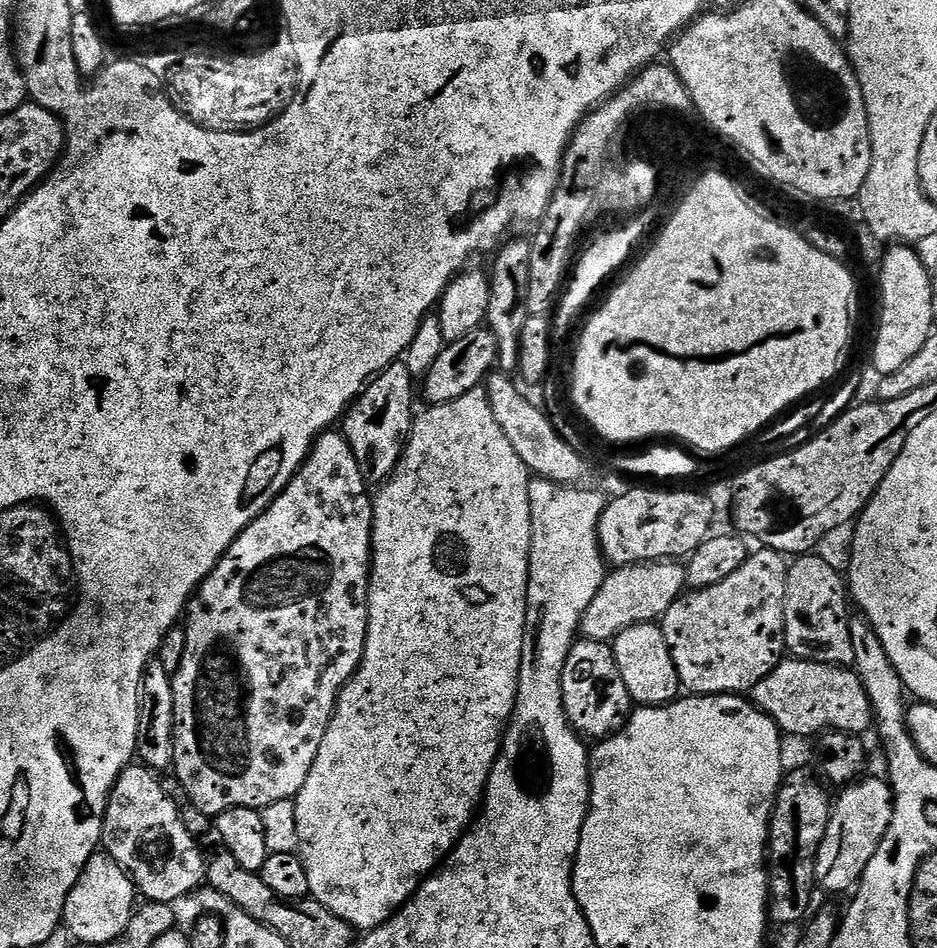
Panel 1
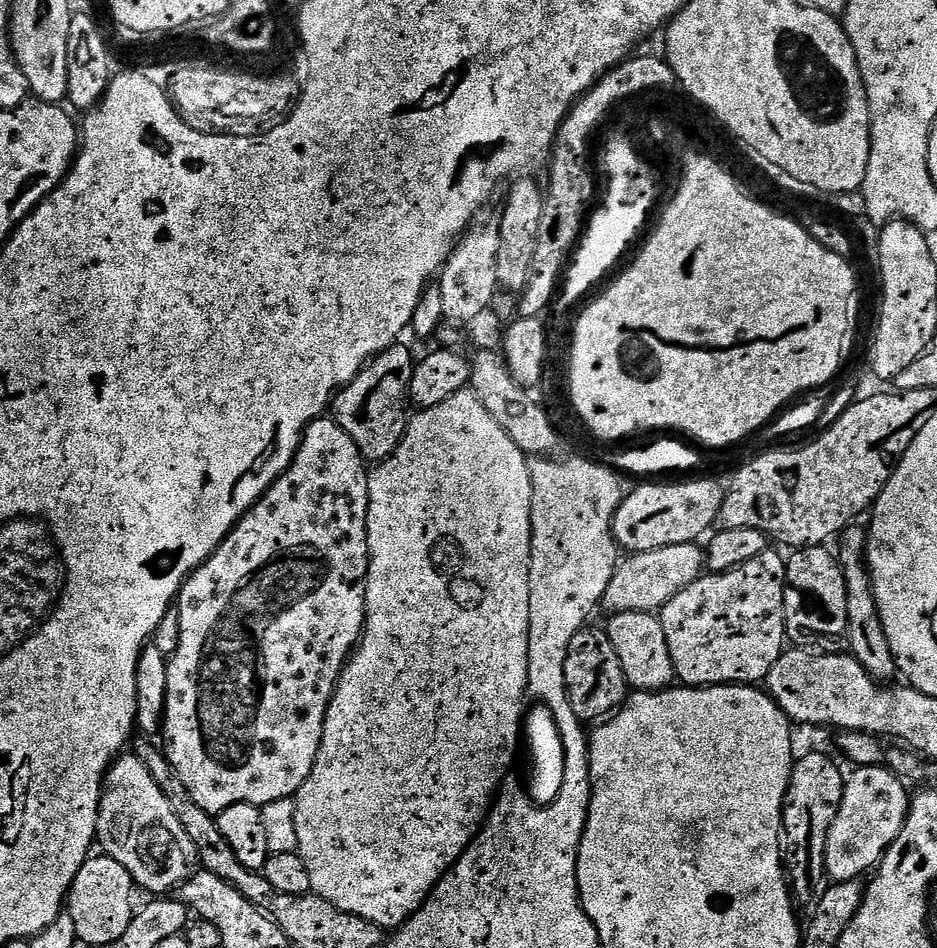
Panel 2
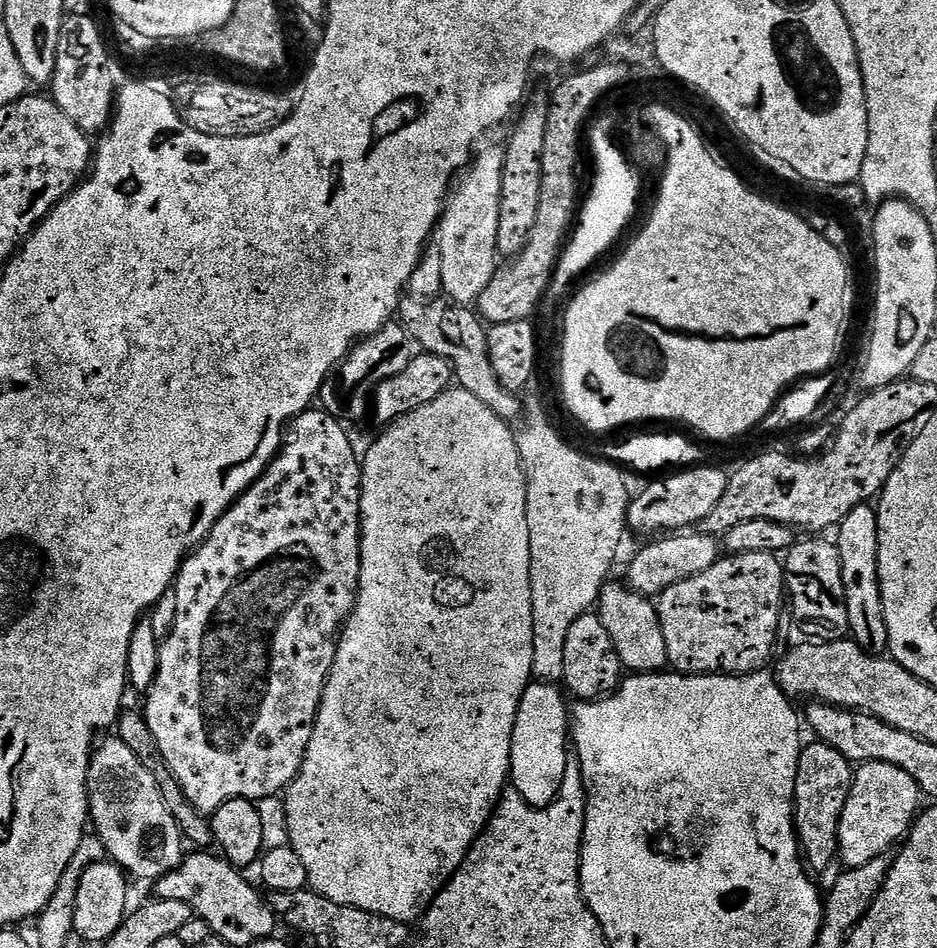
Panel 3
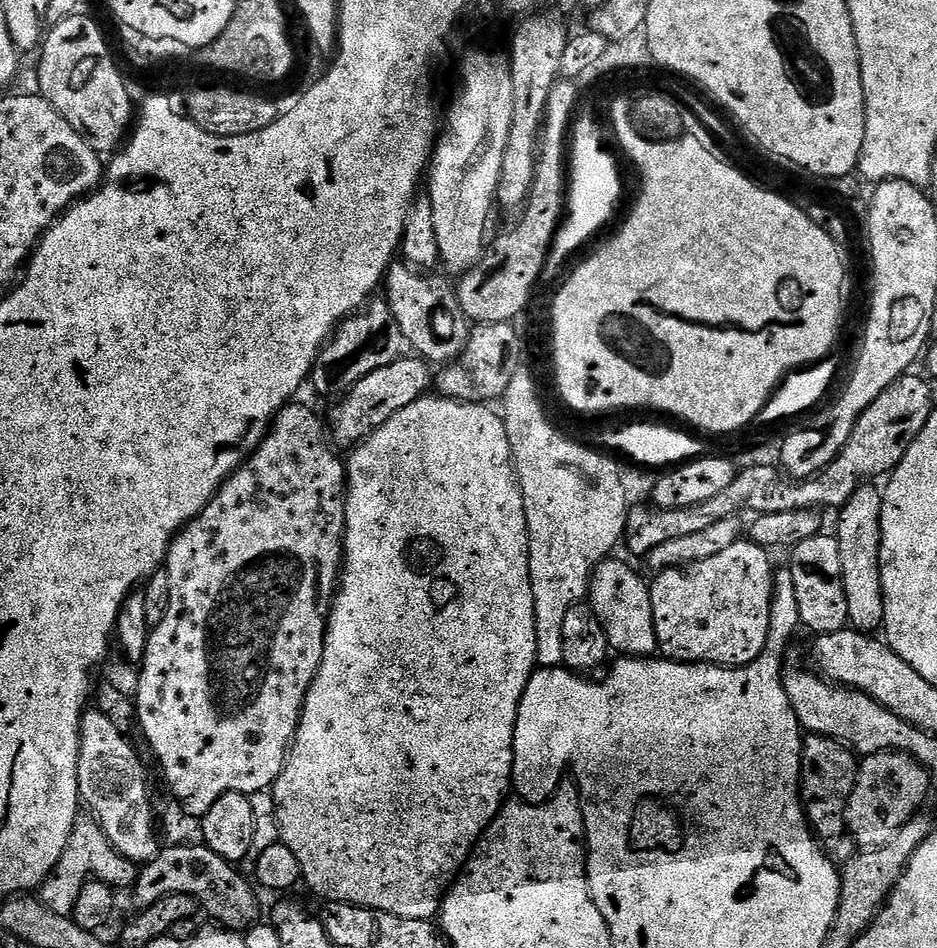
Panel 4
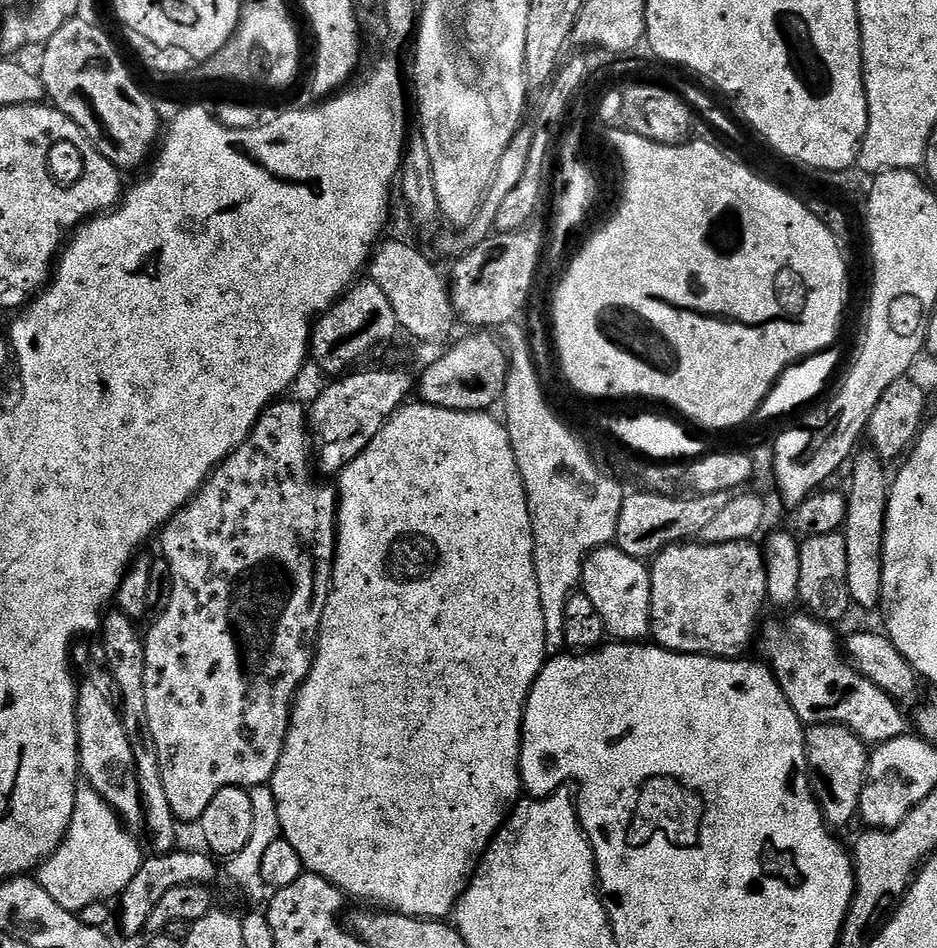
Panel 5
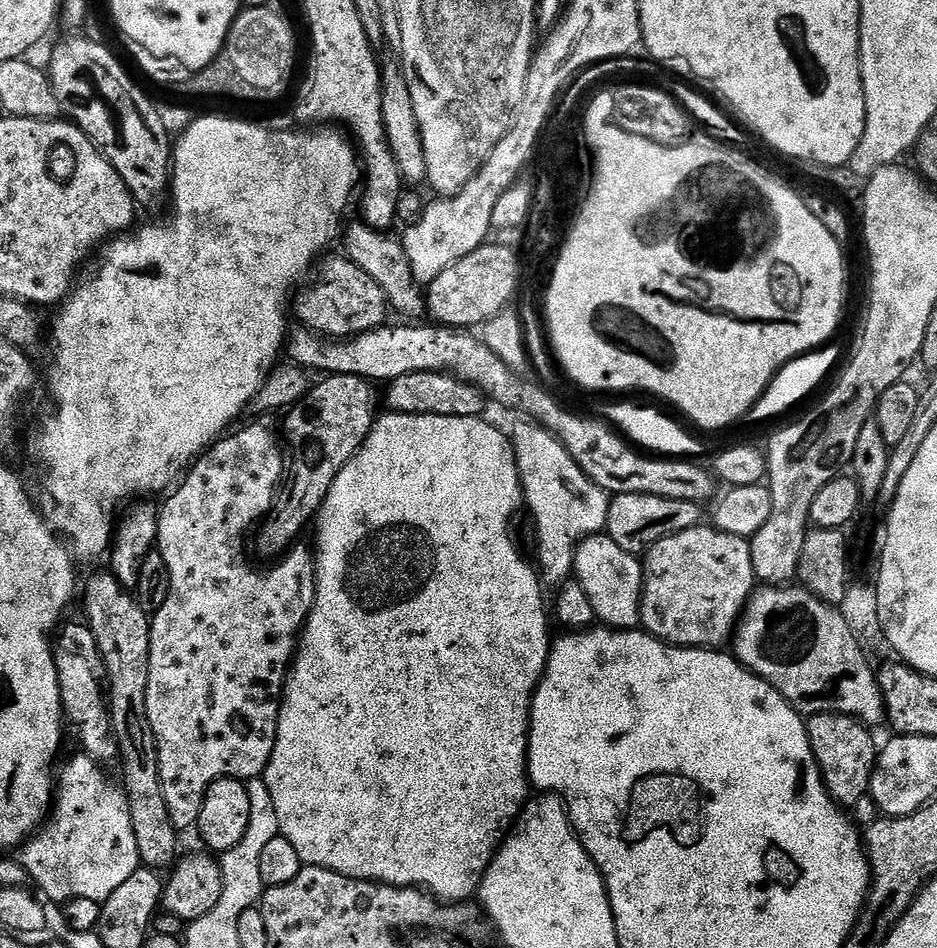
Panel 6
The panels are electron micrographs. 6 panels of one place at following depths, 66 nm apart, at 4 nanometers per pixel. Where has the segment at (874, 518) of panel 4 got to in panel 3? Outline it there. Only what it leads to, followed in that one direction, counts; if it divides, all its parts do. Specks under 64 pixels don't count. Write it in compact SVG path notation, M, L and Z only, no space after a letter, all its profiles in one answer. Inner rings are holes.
M871 503L859 504L838 526L840 540L840 561L842 562L842 582L844 583L844 605L848 611L846 625L851 639L873 654L888 652L888 631L880 593L878 578L878 518L876 508Z

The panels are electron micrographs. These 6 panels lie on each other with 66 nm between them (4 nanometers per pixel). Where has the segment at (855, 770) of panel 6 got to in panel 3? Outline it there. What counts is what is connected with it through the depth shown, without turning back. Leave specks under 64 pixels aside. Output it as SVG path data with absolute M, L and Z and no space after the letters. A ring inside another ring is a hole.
M812 742L812 745L805 747L800 753L798 762L798 774L796 775L796 835L803 849L802 856L810 869L811 875L821 885L831 886L835 884L838 875L838 868L832 863L837 863L839 853L839 824L842 818L843 808L847 799L850 798L852 781L854 777L854 765L846 759L838 750L834 750L828 744Z

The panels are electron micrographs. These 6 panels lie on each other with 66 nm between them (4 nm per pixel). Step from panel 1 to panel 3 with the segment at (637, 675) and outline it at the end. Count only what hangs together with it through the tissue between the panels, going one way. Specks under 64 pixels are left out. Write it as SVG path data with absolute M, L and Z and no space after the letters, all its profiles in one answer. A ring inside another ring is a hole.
M609 582L600 591L598 615L602 626L606 626L606 631L610 633L614 650L618 650L621 665L629 673L663 672L669 667L666 638L662 638L662 622L656 613L656 604L649 597L636 592L627 583Z

